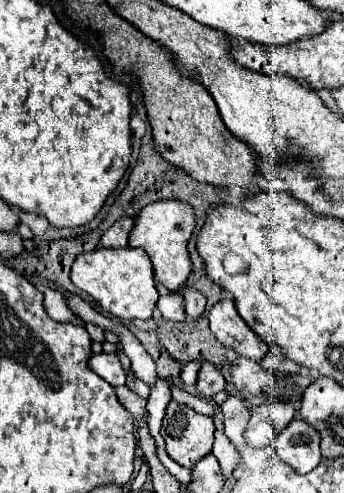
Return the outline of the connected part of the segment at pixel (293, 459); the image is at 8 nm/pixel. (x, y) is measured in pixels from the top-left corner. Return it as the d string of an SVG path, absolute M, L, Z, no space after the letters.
M295 418L275 440L279 458L297 474L311 472L321 462L319 434L307 422Z

